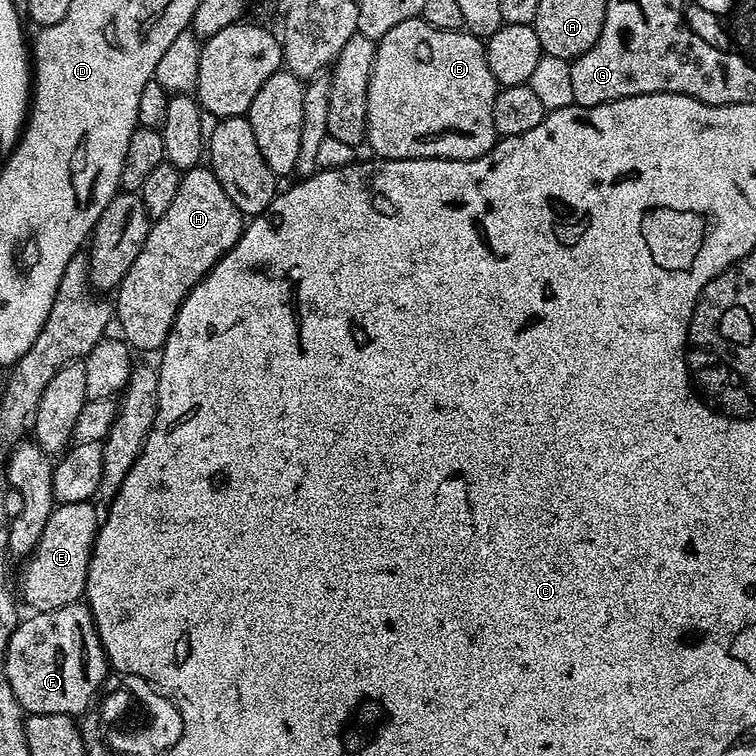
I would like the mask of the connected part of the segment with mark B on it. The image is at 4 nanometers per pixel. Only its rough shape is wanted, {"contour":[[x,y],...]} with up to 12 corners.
{"contour":[[419,18],[376,41],[367,147],[477,160],[497,142],[485,41]]}

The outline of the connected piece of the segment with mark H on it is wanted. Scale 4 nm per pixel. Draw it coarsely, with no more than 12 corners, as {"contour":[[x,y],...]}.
{"contour":[[187,169],[115,289],[119,335],[163,349],[245,217]]}

